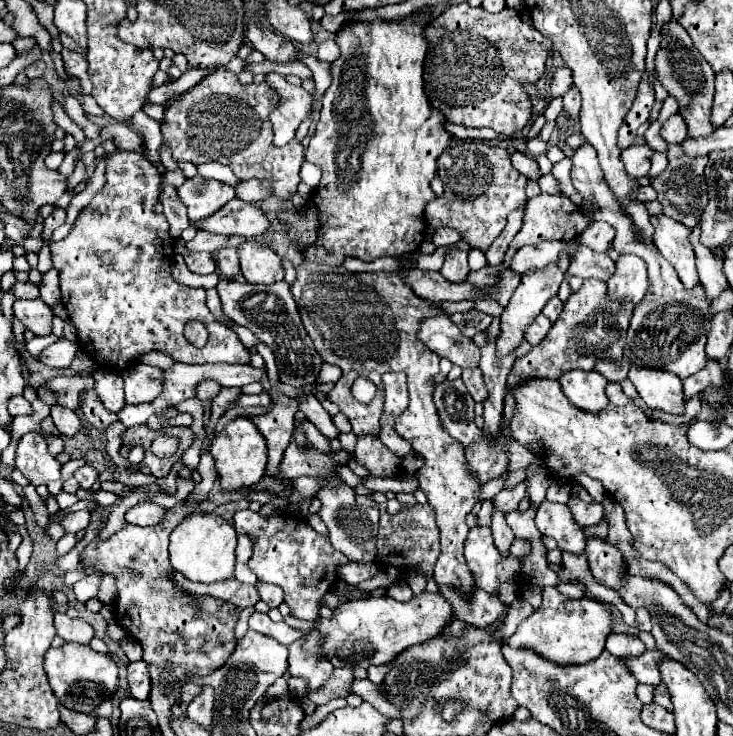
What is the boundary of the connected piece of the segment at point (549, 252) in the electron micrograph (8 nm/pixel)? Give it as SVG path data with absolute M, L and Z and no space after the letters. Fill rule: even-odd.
M561 240L541 242L541 244L535 244L535 246L523 246L515 252L509 270L515 272L515 274L523 274L529 268L545 268L547 264L559 260L559 252L565 246L567 244L561 242Z

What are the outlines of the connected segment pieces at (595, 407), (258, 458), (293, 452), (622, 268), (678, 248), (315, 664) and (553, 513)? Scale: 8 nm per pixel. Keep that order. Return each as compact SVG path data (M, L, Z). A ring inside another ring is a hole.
M571 370L563 372L559 378L565 396L585 412L599 412L609 404L605 396L607 378L599 376L599 372L585 372L585 370Z
M245 416L231 420L211 442L211 454L217 464L219 482L223 490L239 490L257 484L265 474L267 464L267 444L265 438L255 430L253 422Z
M291 440L279 468L287 478L327 476L327 472L337 474L337 466L347 464L351 458L353 454L347 450L331 450L329 454L323 454L311 446L311 452L303 452L303 448L299 448L295 440Z
M625 254L617 258L615 274L607 280L609 298L639 304L647 292L647 266L639 256Z
M651 216L651 224L655 228L653 244L659 248L665 260L673 264L685 288L693 288L699 284L699 274L695 268L695 252L689 244L689 228L671 220L669 216Z
M311 632L289 646L289 674L305 678L309 682L307 692L325 684L333 672L333 664L323 660L315 648L319 648L319 632Z
M545 500L537 510L535 524L543 536L555 538L561 550L569 550L573 554L583 552L585 536L583 536L581 526L575 524L569 506L553 504Z

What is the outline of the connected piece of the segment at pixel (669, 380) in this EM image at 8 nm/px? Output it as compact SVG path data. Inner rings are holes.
M629 364L629 380L649 408L659 408L669 414L683 414L683 382L673 372L643 368Z

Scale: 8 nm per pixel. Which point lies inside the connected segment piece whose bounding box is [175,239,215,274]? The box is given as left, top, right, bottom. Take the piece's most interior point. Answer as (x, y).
(199, 262)

